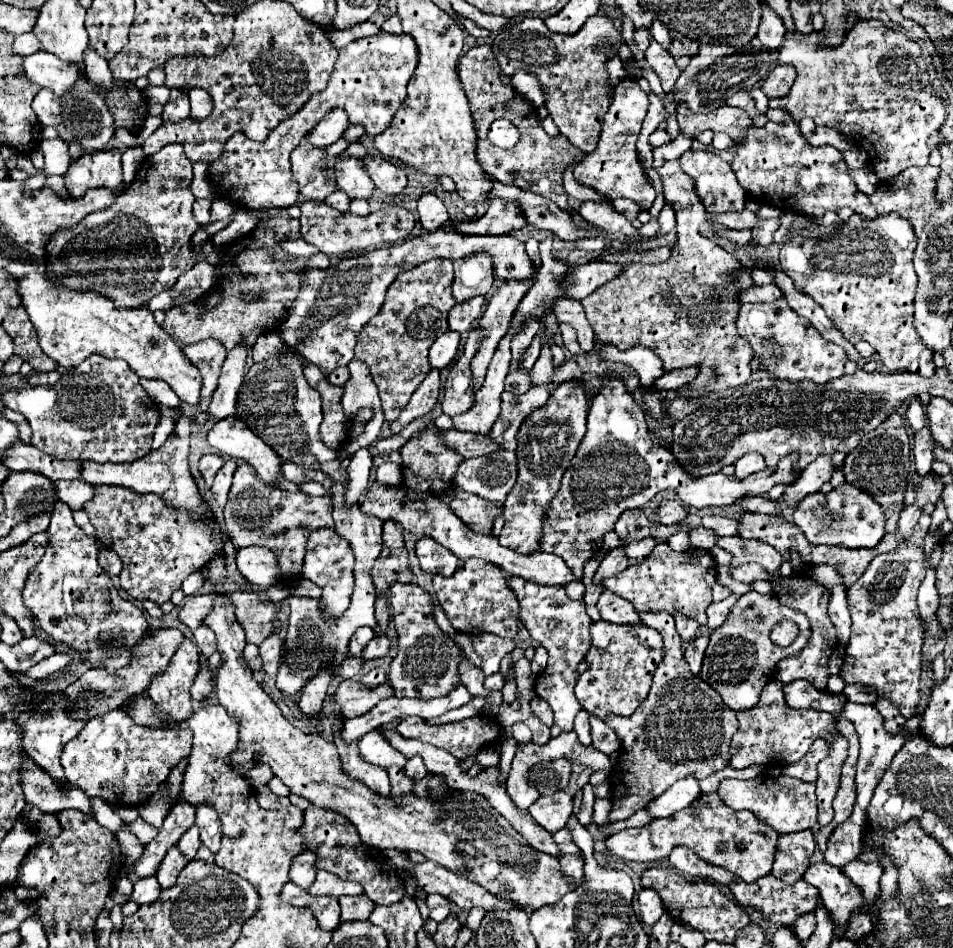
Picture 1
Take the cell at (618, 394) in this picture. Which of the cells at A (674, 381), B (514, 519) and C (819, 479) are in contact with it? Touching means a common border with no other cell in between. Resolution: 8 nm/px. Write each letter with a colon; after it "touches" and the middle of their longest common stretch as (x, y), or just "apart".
A: apart
B: touches (563, 475)
C: touches (796, 480)

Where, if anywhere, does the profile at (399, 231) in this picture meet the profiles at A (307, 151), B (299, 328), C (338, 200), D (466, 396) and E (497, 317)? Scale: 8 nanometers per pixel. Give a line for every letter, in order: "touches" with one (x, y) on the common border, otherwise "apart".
A: touches (312, 199)
B: touches (387, 243)
C: touches (334, 208)
D: apart
E: apart

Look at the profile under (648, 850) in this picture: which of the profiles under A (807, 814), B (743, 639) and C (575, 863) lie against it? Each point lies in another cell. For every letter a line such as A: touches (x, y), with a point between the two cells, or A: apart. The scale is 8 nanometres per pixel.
A: touches (748, 811)
B: apart
C: apart

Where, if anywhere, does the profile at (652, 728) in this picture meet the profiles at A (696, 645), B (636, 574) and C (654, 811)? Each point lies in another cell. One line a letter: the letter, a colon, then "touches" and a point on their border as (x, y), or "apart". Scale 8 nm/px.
A: touches (688, 663)
B: touches (657, 610)
C: touches (671, 786)

